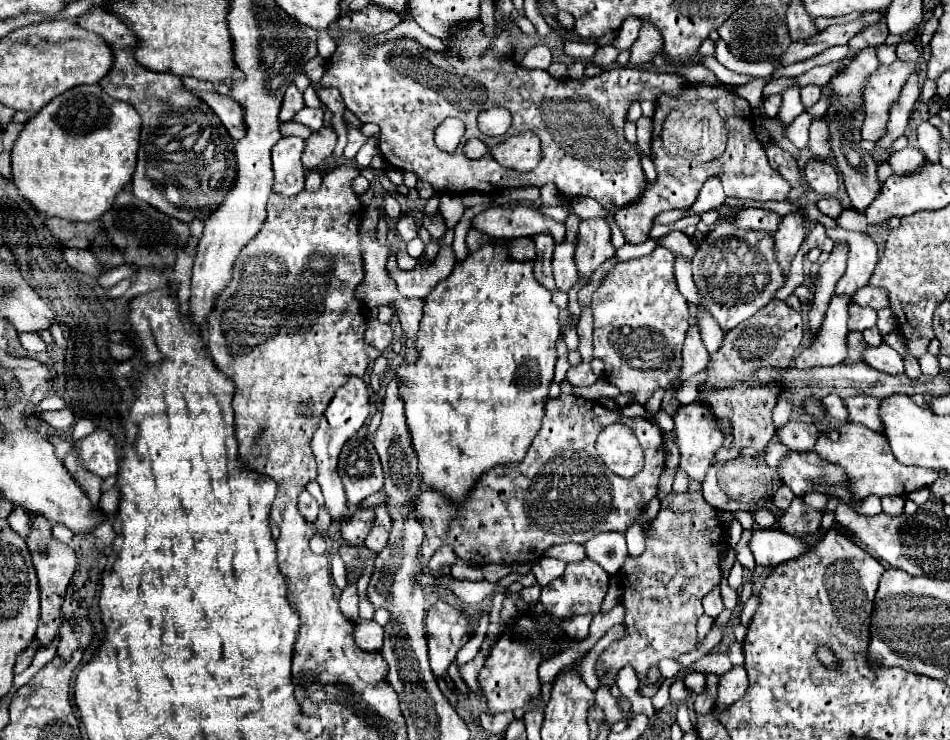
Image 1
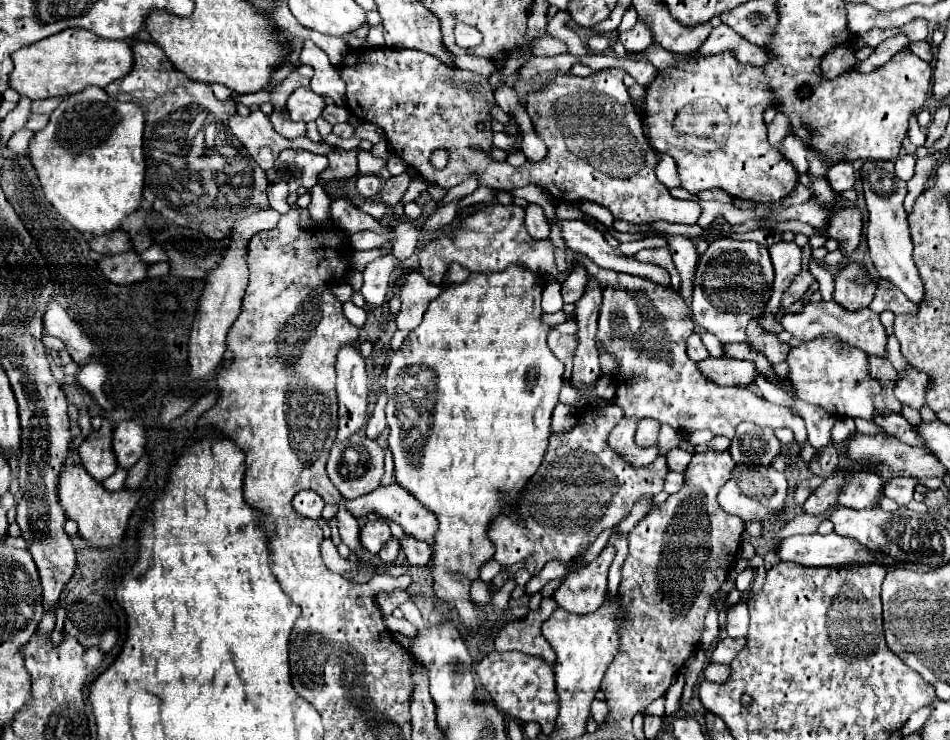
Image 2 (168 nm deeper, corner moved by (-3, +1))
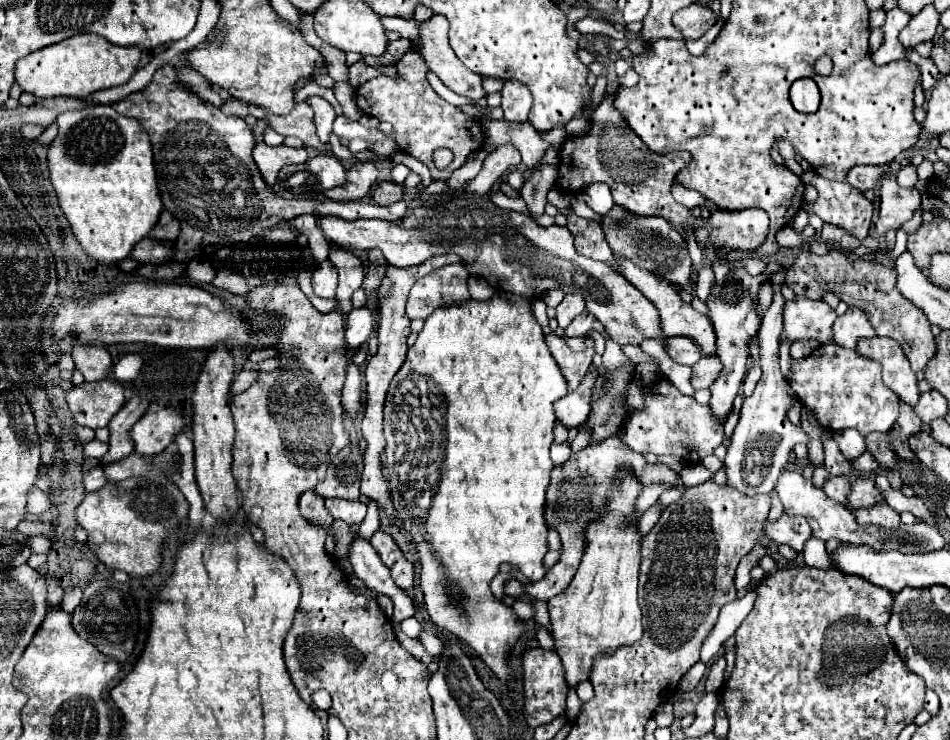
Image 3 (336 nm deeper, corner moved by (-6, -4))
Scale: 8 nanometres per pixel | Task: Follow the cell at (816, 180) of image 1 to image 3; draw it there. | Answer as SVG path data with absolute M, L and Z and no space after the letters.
M884 164L884 166L858 166L846 174L844 182L848 182L854 188L860 188L860 192L866 192L870 188L876 188L880 176L888 170L890 170L888 164Z

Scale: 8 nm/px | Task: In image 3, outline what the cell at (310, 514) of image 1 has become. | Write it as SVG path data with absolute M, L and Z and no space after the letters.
M312 490L300 496L300 512L308 522L318 522L322 528L330 528L334 522L334 518L330 518L330 512L326 512L326 498L318 496Z

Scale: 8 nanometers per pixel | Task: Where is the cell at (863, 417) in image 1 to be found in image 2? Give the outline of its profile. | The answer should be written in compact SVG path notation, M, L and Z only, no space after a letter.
M877 413L875 423L881 425L889 435L897 437L899 441L903 441L903 443L907 443L907 445L921 447L921 449L925 449L927 453L931 453L929 447L927 447L925 441L923 441L923 437L907 423L907 419L905 419L903 415L895 415L895 413L891 413L891 415L879 415L879 413Z

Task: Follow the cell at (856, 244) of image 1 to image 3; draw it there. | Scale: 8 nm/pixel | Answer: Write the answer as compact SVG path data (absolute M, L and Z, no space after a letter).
M848 308L834 322L834 342L842 348L854 348L860 338L872 338L874 334L870 318L860 308Z

